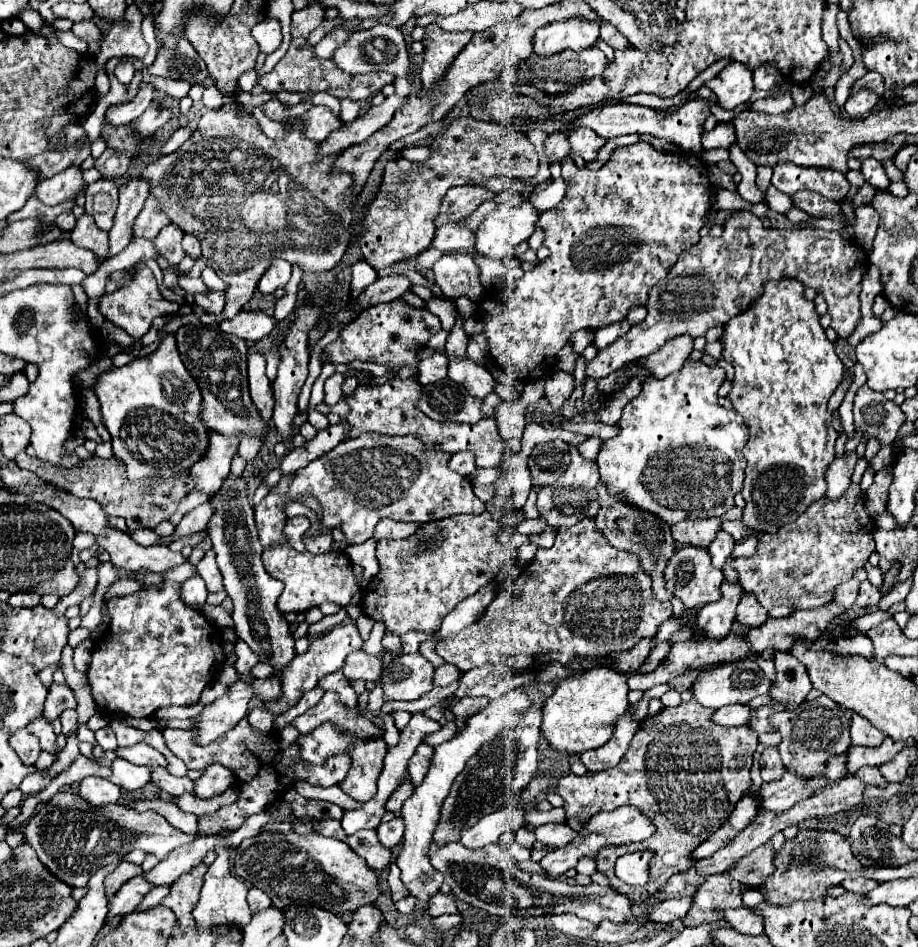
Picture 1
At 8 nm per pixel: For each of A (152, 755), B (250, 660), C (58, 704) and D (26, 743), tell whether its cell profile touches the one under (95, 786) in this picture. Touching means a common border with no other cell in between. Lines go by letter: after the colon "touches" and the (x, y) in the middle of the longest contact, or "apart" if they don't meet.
A: apart
B: apart
C: apart
D: apart

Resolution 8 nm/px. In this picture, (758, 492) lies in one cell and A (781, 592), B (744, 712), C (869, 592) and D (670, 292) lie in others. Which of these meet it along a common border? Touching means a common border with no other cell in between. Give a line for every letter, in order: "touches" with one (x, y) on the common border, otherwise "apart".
A: touches (792, 520)
B: apart
C: apart
D: touches (776, 279)

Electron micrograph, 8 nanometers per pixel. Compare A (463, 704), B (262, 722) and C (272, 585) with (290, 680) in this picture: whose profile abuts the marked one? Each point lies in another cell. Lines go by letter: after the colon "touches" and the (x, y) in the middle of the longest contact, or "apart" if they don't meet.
A: apart
B: touches (269, 710)
C: touches (288, 665)

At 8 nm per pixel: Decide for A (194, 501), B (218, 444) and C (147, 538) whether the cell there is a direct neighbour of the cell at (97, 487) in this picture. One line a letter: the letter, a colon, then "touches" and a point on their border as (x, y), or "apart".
A: touches (178, 504)
B: touches (190, 480)
C: touches (141, 528)

